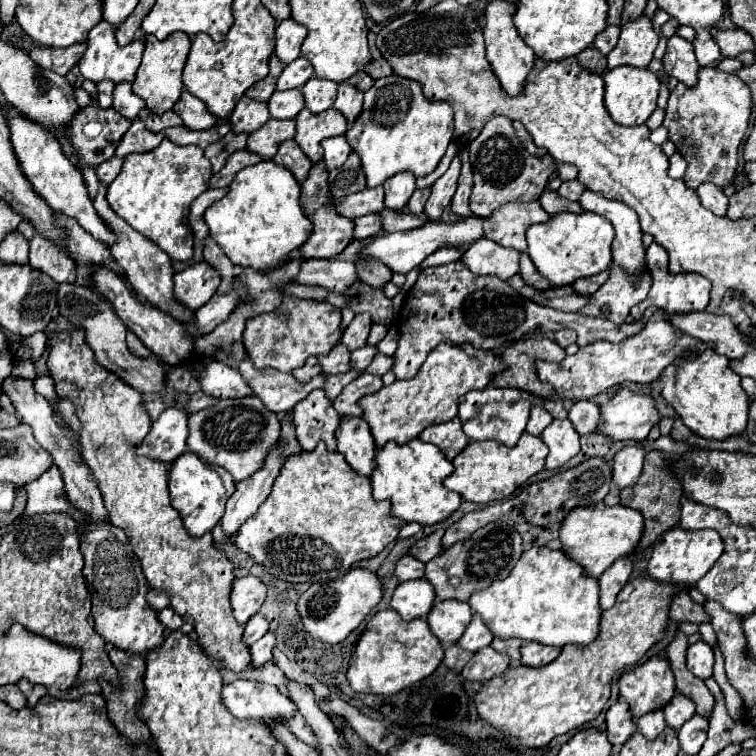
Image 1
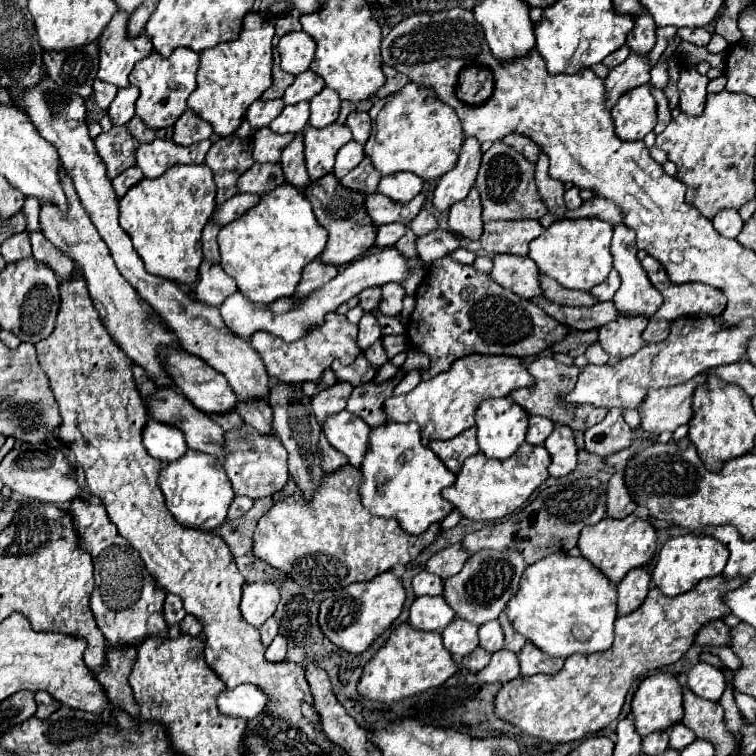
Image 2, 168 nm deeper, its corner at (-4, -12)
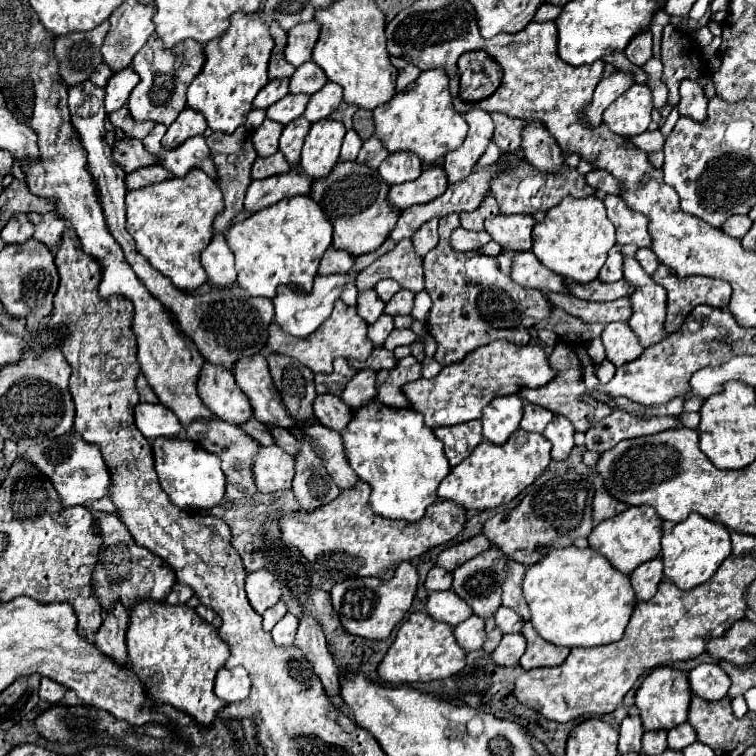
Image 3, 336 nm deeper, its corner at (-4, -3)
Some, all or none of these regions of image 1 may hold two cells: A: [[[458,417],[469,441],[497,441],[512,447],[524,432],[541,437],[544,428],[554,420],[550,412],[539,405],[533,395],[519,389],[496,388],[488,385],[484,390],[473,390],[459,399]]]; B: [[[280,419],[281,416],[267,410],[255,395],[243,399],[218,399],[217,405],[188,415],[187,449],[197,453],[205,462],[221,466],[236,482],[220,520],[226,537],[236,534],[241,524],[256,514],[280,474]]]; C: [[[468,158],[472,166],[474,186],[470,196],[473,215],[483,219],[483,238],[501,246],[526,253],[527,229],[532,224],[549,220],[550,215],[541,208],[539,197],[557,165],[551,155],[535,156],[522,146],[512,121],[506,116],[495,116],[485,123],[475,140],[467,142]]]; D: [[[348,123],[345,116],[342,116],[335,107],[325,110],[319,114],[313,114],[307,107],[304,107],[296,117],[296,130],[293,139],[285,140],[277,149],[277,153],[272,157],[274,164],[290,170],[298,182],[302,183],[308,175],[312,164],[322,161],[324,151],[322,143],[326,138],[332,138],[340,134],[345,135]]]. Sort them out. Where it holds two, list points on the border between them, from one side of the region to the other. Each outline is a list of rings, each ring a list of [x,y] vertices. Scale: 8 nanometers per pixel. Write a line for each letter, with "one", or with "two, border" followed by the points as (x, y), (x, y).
A: two, border (535, 400), (530, 405), (529, 416), (524, 427), (525, 430)
B: two, border (278, 441), (265, 456), (264, 464), (259, 470), (236, 482)
C: two, border (537, 201), (508, 201), (484, 218)
D: two, border (294, 138), (294, 141), (301, 148), (304, 155), (312, 163)

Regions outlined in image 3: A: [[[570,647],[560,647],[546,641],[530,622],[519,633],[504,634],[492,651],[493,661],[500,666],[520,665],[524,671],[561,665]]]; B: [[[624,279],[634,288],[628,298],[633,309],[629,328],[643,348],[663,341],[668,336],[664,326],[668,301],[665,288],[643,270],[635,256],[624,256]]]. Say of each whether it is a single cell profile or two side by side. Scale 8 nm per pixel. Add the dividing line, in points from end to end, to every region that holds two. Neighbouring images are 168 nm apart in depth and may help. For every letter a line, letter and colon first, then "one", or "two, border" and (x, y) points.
A: two, border (520, 632), (525, 639), (525, 647), (518, 661), (520, 664)
B: one

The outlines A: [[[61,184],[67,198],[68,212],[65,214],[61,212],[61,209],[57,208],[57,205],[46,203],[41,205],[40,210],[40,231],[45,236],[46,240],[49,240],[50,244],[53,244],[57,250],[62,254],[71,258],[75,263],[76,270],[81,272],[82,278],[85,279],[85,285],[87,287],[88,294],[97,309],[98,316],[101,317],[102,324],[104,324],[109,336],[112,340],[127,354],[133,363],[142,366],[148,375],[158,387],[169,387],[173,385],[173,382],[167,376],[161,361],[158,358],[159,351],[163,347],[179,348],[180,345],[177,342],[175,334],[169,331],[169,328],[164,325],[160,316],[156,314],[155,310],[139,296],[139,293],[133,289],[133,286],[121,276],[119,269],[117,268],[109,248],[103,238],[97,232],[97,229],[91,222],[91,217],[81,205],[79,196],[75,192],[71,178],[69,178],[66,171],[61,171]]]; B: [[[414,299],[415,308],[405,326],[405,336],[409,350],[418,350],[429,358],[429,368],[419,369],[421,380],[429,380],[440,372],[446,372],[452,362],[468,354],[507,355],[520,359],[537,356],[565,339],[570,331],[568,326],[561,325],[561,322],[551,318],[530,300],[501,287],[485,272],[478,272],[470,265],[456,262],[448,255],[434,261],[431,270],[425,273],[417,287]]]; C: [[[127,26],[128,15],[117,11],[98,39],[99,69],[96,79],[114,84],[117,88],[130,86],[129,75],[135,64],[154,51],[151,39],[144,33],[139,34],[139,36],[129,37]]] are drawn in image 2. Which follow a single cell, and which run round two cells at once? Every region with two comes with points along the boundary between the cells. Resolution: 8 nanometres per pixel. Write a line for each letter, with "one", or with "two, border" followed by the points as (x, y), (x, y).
A: one
B: one
C: one

